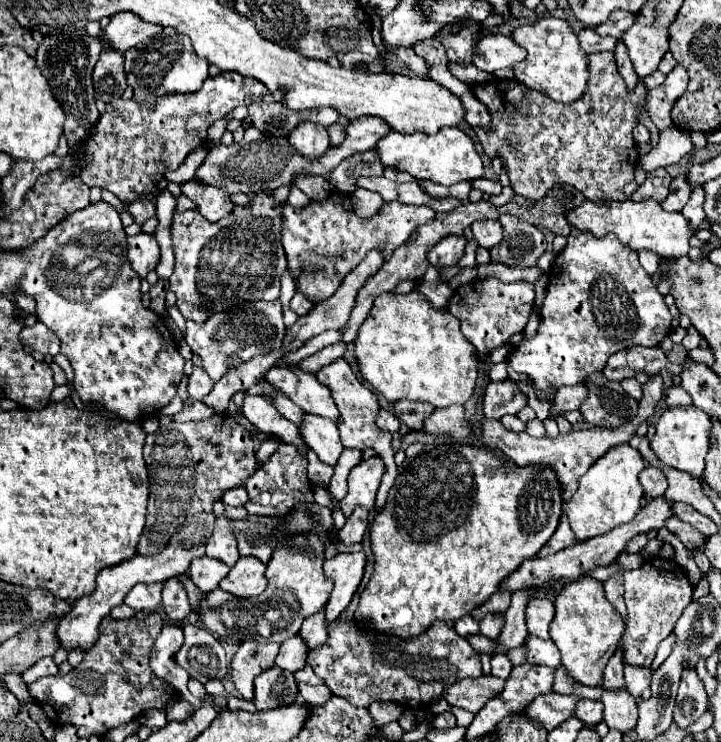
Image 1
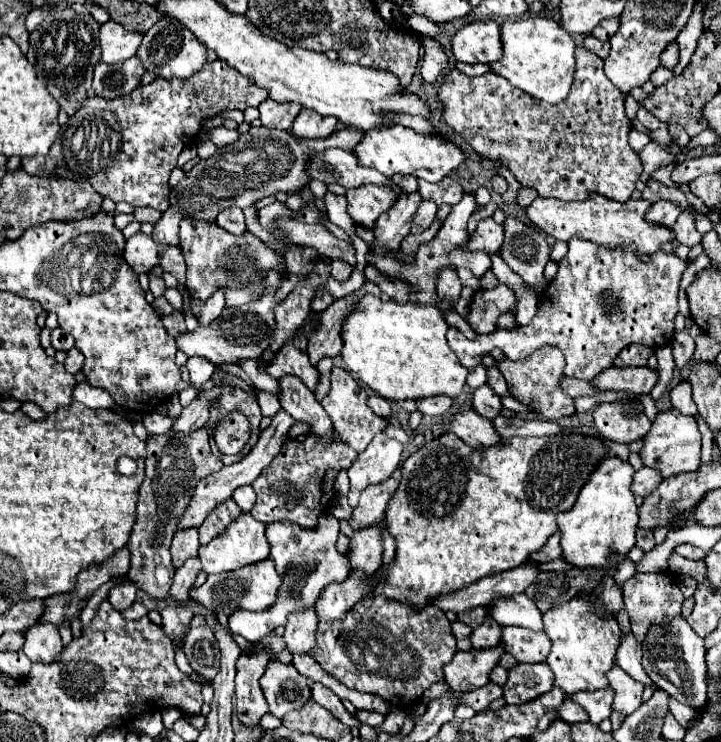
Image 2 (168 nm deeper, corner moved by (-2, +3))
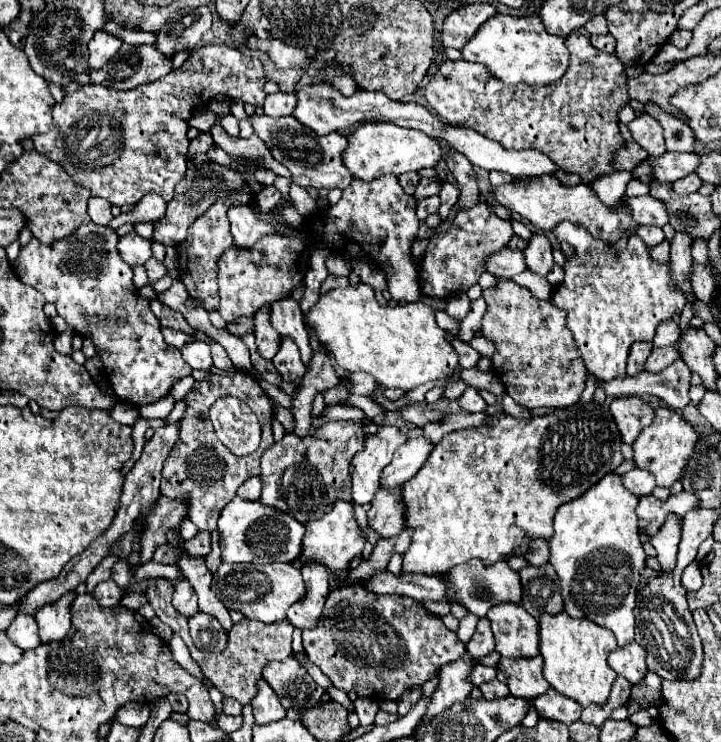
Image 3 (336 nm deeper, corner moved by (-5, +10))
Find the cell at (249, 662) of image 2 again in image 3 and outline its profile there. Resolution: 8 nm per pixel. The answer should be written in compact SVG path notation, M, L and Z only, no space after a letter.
M258 680L258 696L254 696L254 700L250 700L250 706L254 710L256 724L276 722L276 720L282 720L286 716L286 710L280 704L278 696L264 680Z

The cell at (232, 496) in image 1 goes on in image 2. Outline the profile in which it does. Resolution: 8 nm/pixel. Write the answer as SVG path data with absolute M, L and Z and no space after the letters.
M251 485L239 487L239 489L233 493L233 499L235 499L235 503L237 503L243 511L251 511L253 505L255 505L255 491L253 491Z

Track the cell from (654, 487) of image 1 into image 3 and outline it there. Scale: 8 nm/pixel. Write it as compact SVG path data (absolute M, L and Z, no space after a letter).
M634 468L634 470L626 472L624 478L622 478L622 484L624 484L632 494L636 494L638 498L650 494L650 492L656 488L654 476L650 476L650 472L646 472L646 470L642 470L642 468Z

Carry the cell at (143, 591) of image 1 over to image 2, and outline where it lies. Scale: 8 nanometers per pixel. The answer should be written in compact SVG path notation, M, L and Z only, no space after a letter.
M119 583L109 591L107 601L115 611L123 611L135 601L135 597L137 597L137 587L133 583Z

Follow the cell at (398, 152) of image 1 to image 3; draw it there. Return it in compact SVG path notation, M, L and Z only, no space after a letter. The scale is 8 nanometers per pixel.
M392 122L360 124L346 138L348 138L348 148L344 150L342 160L356 178L362 178L368 182L384 174L400 176L404 172L418 172L422 168L434 168L442 158L442 148L434 138L422 134L420 130L406 130L402 126L394 126Z

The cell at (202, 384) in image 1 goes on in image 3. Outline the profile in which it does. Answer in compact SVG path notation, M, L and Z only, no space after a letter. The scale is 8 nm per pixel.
M196 340L192 344L186 344L182 348L182 356L190 364L190 368L198 368L206 372L212 368L212 356L210 356L210 348L206 342Z

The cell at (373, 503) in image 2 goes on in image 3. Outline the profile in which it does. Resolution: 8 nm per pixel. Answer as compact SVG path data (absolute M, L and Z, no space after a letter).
M424 436L412 438L406 444L402 444L394 452L392 462L384 468L384 472L380 476L380 488L382 490L396 490L396 486L400 488L406 480L410 480L426 462L432 446L434 444L430 440L426 440Z

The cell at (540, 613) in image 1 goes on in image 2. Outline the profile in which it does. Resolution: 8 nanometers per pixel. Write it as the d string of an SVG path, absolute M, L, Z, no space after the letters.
M525 593L493 599L487 605L487 615L499 625L521 625L533 631L543 631L541 611L535 603L531 603L531 599L527 599Z

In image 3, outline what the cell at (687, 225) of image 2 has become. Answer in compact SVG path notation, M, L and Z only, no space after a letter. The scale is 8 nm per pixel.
M678 232L672 240L672 250L670 250L672 276L686 296L694 294L690 288L690 282L686 280L686 274L692 266L692 242L694 242L692 236L686 236L686 232Z

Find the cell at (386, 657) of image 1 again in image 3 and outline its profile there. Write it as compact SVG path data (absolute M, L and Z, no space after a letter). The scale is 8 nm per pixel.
M364 586L334 588L326 600L324 614L316 630L304 630L302 640L308 658L318 668L322 668L322 672L332 680L336 688L344 692L354 690L358 696L374 700L398 700L404 692L412 690L414 686L422 686L424 682L434 678L434 674L444 664L460 658L466 652L458 636L444 626L442 618L428 612L420 602L410 600L406 596L374 594Z

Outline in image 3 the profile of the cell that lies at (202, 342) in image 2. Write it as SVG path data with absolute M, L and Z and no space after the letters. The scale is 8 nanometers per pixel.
M162 328L162 334L164 334L166 344L170 344L170 346L174 346L174 348L182 348L182 346L186 346L188 342L194 342L194 340L196 340L194 334L186 334L186 332L172 330L172 328Z

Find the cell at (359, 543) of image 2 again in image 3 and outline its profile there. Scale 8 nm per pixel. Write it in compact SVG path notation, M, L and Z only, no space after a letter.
M378 490L368 510L368 526L380 538L398 536L404 530L404 506L400 492L384 492Z

